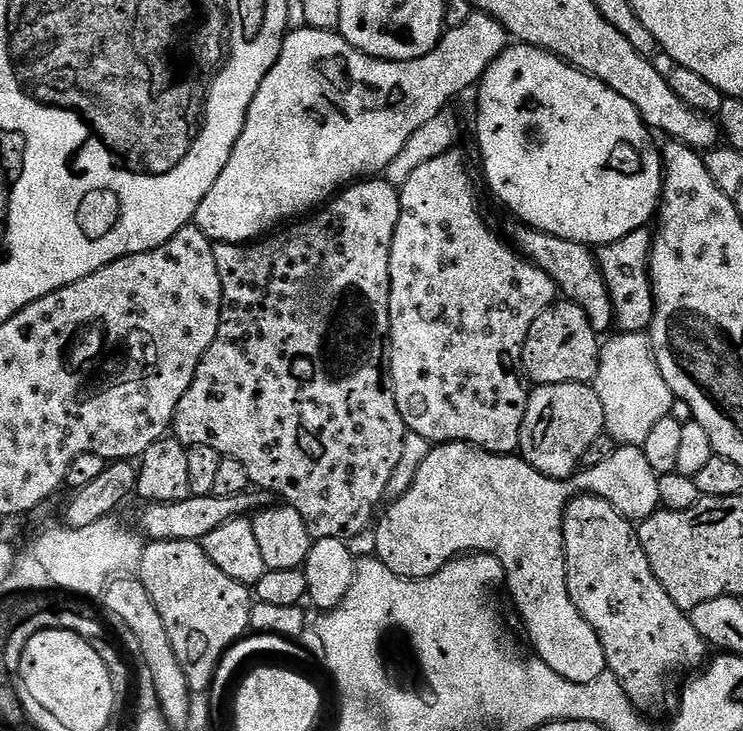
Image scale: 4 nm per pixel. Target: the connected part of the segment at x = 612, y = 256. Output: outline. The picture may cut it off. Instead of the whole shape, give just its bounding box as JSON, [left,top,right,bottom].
[596,226,656,333]

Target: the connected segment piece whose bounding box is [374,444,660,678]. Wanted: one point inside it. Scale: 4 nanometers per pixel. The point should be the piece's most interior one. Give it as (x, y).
(463, 501)

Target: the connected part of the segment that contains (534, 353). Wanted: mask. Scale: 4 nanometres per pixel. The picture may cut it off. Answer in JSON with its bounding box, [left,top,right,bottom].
[522,300,601,385]

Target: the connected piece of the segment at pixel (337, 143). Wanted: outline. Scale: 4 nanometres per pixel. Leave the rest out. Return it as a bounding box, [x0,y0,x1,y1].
[194,10,509,244]

